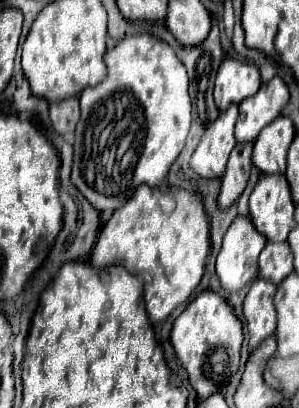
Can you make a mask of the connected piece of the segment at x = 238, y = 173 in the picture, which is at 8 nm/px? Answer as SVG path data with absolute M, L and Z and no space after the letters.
M236 145L230 153L226 171L222 175L222 189L218 195L218 207L230 209L246 189L252 171L252 145Z

